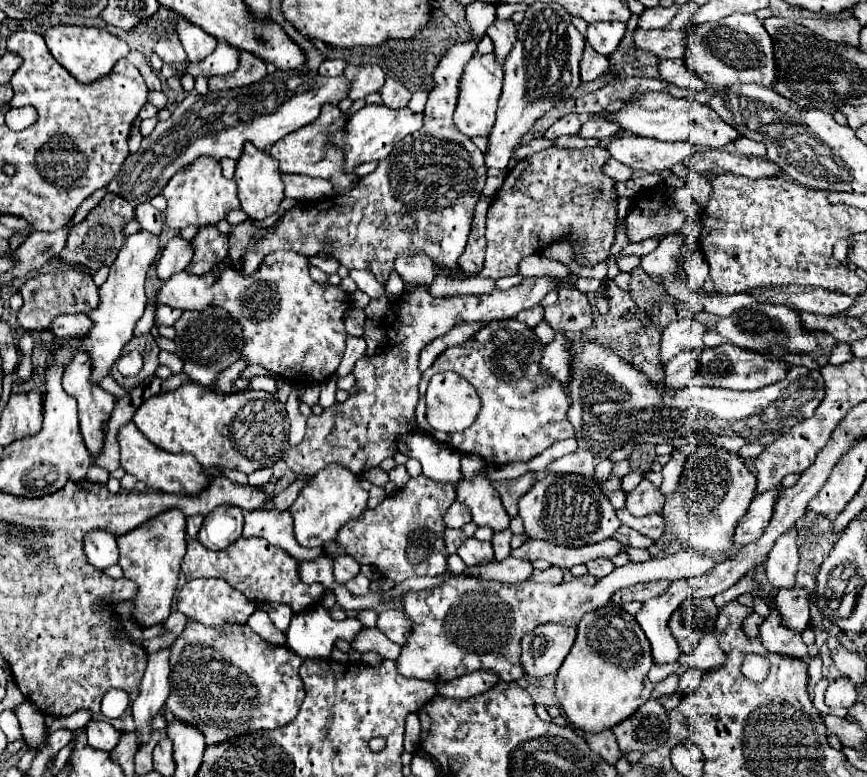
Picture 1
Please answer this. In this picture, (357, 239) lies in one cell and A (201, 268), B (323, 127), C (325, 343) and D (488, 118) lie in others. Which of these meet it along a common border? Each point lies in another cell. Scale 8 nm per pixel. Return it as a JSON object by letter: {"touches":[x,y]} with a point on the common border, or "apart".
{"A":{"touches":[228,248]},"B":{"touches":[349,189]},"C":{"touches":[272,252]},"D":{"touches":[456,101]}}

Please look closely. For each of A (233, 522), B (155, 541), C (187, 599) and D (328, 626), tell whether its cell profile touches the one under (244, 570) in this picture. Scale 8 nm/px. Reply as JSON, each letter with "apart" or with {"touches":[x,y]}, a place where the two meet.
{"A":{"touches":[217,549]},"B":{"touches":[184,555]},"C":{"touches":[228,584]},"D":{"touches":[306,610]}}

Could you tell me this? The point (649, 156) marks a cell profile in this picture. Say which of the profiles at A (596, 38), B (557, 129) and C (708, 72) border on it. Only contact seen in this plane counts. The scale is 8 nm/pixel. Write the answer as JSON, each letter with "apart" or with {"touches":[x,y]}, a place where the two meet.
{"A":"apart","B":"apart","C":"apart"}

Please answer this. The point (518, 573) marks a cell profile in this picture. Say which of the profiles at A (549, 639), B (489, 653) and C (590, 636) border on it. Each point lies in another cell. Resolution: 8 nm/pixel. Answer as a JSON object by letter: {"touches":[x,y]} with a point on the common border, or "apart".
{"A":"apart","B":{"touches":[494,579]},"C":"apart"}

